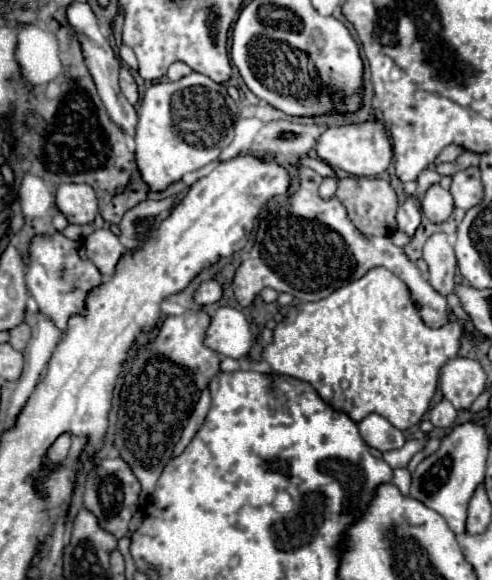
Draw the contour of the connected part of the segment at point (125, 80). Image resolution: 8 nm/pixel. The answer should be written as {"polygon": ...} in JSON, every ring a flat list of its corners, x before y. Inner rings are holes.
{"polygon":[[122,66,122,70,120,70,120,88,122,88,122,92,130,104,138,102,138,86,136,86,136,82,134,82,134,78,126,66]]}

